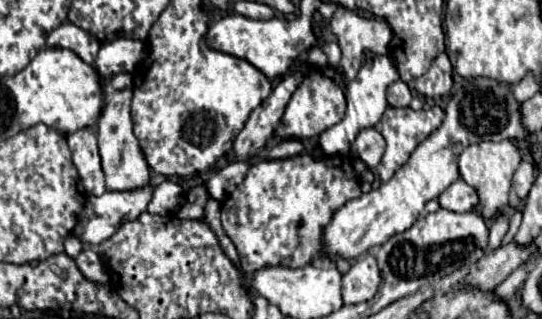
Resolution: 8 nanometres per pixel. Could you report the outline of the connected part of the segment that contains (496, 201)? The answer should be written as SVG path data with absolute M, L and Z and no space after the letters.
M483 141L483 143L467 147L459 155L459 173L461 173L461 179L477 191L481 215L485 219L491 221L497 215L501 215L501 213L507 211L507 207L509 207L511 177L513 177L515 169L519 167L519 163L521 163L521 155L517 153L517 149L515 149L515 145L511 141L501 141L501 143Z

